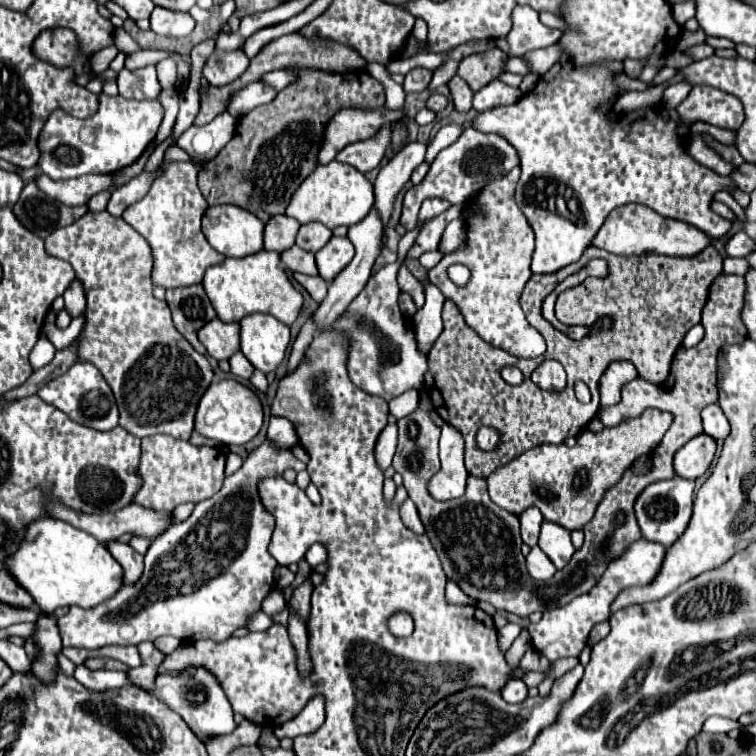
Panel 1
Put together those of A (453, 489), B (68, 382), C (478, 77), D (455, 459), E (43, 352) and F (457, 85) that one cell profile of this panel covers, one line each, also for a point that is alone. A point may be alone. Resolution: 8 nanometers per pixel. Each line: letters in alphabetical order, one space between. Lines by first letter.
A D
B
C
E
F

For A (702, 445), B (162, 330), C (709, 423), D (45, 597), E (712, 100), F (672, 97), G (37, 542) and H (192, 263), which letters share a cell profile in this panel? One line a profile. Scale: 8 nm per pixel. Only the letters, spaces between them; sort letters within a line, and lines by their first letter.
A
B
C
D G
E
F
H

